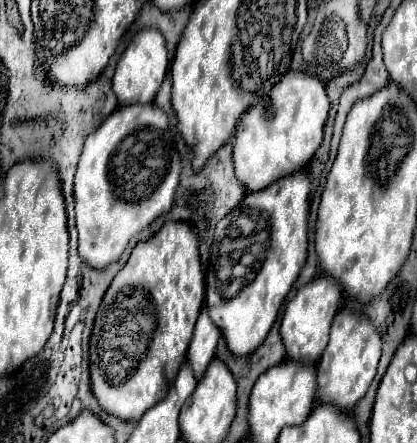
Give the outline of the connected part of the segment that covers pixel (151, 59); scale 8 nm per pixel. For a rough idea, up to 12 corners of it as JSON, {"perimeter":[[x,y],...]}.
{"perimeter":[[137,31],[121,55],[119,105],[151,103],[169,67],[163,35]]}

